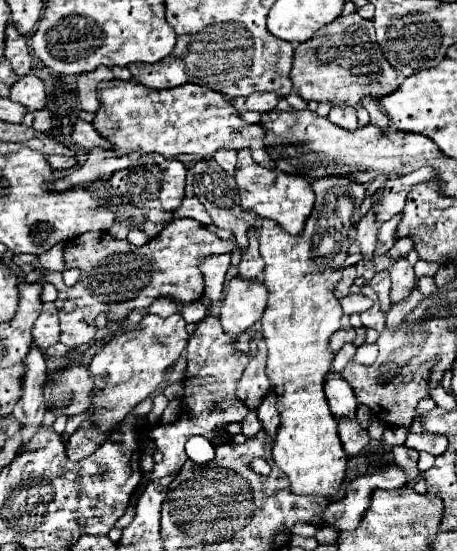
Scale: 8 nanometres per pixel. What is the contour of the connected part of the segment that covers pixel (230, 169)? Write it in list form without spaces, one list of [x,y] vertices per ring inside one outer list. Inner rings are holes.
[[[218,151],[218,155],[214,155],[214,161],[228,173],[234,175],[236,171],[236,151]]]

